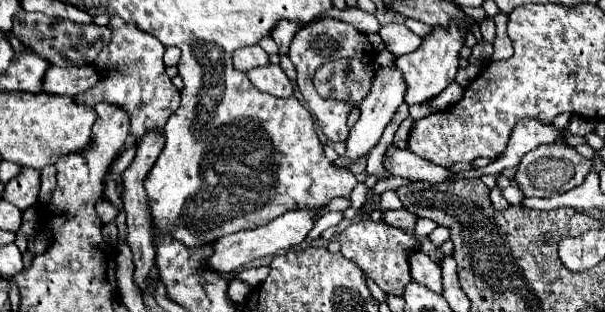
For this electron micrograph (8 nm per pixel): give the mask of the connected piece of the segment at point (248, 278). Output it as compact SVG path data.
M247 267L247 269L241 269L237 273L237 277L241 281L249 283L251 287L259 287L265 281L267 275L269 275L269 267Z

